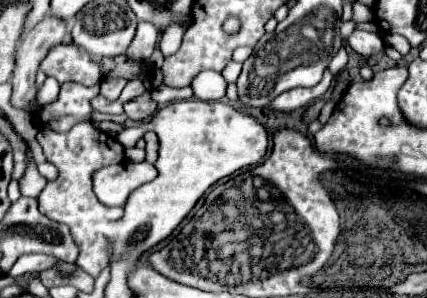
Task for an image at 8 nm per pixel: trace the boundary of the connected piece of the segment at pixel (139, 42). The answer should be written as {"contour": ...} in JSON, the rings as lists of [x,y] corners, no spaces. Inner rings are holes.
{"contour":[[[147,22],[139,24],[135,38],[127,50],[127,56],[133,60],[147,60],[151,56],[151,52],[155,50],[157,38],[159,38],[159,32],[153,24],[147,24]]]}

